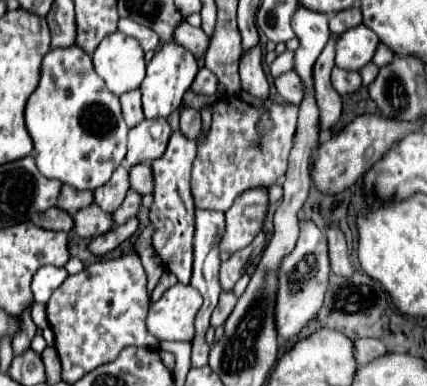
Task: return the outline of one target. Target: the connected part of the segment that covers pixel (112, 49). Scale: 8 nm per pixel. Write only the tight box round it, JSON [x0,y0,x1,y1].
[92,32,146,96]

